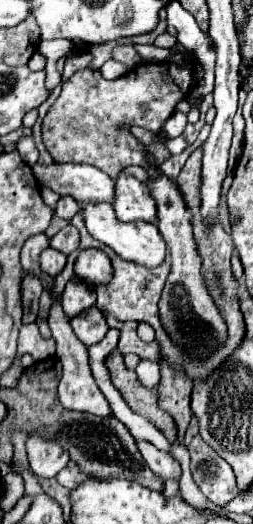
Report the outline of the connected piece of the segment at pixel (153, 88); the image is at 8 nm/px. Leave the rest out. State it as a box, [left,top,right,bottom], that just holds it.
[44,62,192,178]

